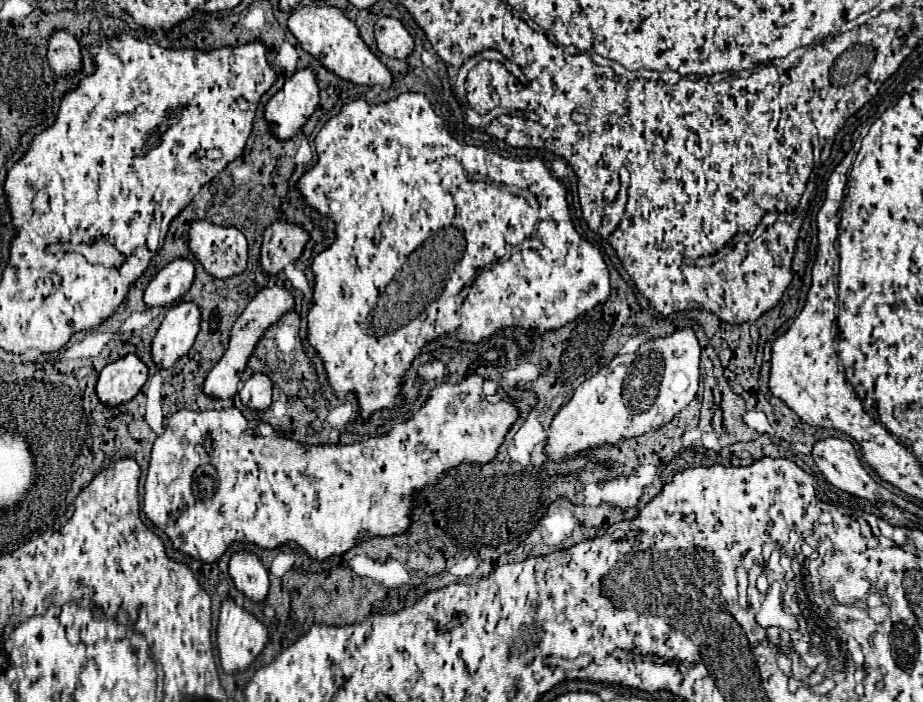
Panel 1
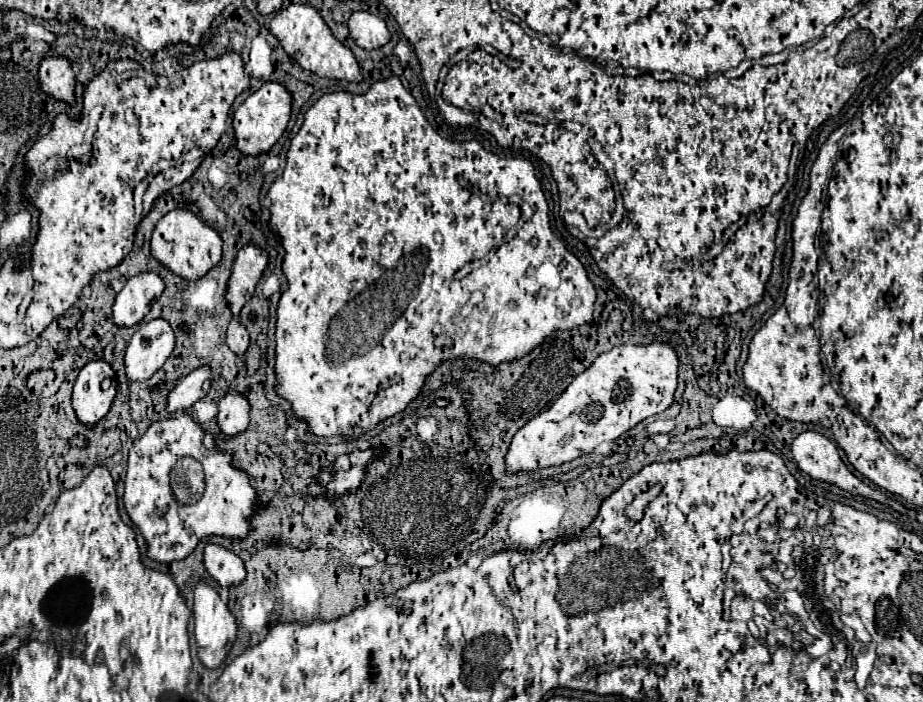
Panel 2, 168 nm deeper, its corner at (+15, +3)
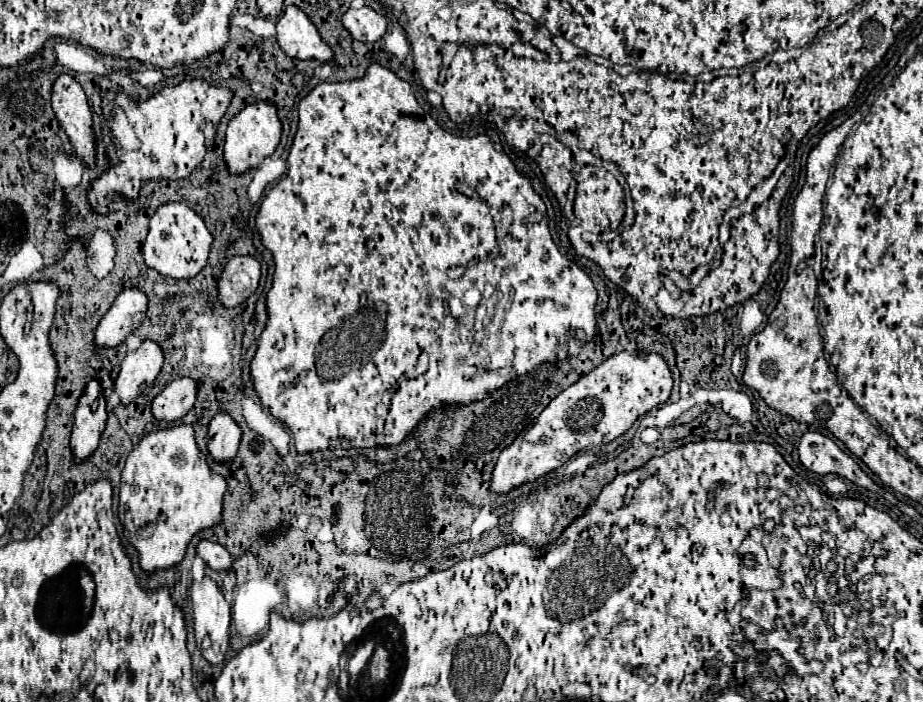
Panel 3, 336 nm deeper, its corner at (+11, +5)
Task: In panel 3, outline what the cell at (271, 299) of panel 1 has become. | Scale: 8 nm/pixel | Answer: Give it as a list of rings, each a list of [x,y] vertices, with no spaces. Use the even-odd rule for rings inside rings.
[[[183,377],[169,383],[153,401],[151,413],[159,421],[177,421],[187,415],[197,397],[197,381]]]

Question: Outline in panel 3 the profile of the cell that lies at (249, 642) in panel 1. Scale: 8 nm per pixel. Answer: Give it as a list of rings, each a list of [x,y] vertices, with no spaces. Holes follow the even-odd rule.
[[[203,577],[203,581],[193,581],[191,609],[193,609],[193,629],[197,645],[201,645],[201,639],[209,635],[211,647],[203,651],[203,657],[211,665],[219,665],[225,657],[225,651],[229,649],[231,607],[213,579]]]

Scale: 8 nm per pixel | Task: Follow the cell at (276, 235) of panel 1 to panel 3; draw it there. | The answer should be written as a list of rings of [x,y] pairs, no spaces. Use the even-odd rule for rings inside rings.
[[[233,257],[225,265],[217,281],[217,297],[223,307],[237,307],[255,293],[261,277],[261,267],[253,257]]]

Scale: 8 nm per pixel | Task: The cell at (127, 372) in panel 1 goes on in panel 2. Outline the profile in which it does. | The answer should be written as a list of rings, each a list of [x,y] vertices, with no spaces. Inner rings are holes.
[[[91,361],[87,363],[75,381],[73,387],[73,409],[81,423],[95,425],[103,419],[117,395],[117,377],[115,369],[107,361]],[[105,379],[113,379],[109,389],[101,389]]]

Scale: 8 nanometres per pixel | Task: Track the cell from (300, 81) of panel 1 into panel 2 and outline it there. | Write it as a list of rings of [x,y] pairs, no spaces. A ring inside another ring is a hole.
[[[267,81],[261,85],[259,91],[249,95],[239,105],[239,109],[235,111],[235,117],[233,117],[239,151],[243,151],[245,155],[259,155],[259,153],[269,151],[279,141],[279,137],[283,135],[283,131],[289,123],[291,103],[293,103],[293,97],[291,97],[289,89],[279,81]]]

